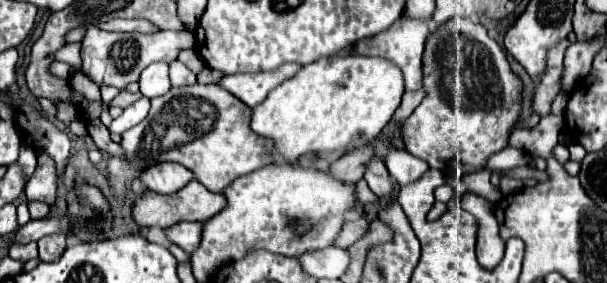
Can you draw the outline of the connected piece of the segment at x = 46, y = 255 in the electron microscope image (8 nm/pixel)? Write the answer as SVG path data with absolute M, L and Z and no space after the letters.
M48 235L38 241L38 251L42 261L54 261L64 253L66 249L66 237L64 235Z

